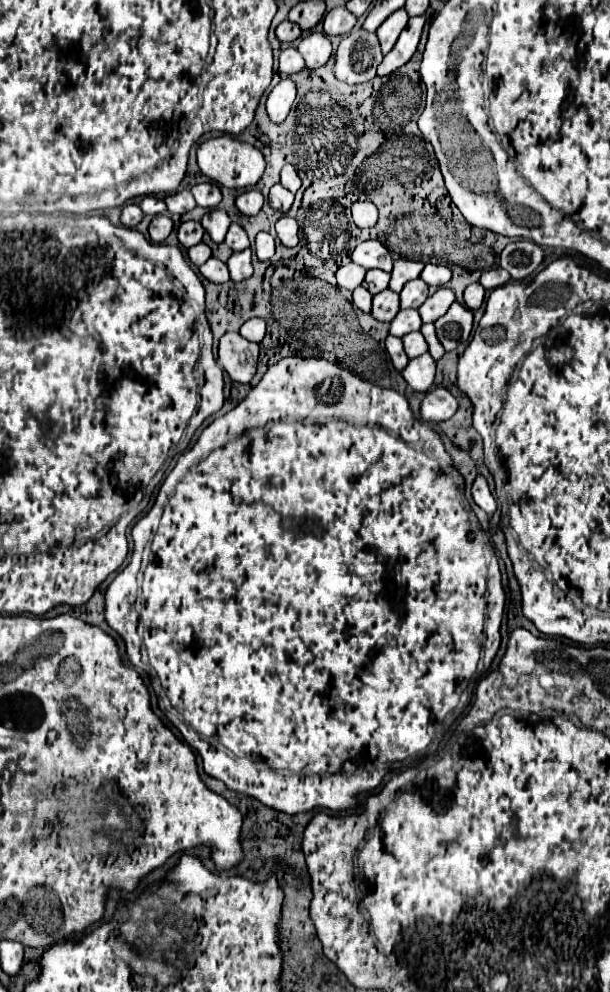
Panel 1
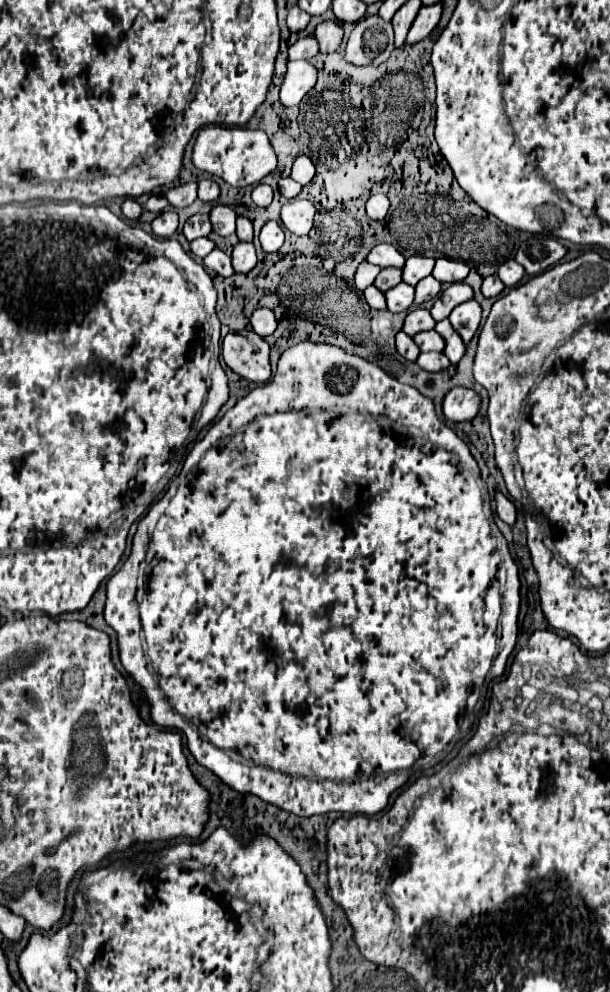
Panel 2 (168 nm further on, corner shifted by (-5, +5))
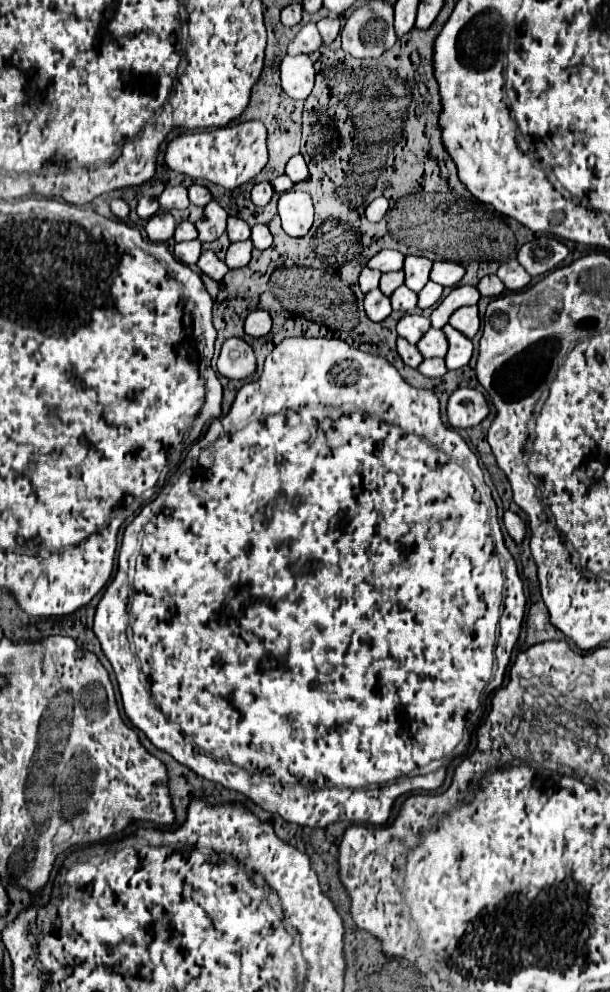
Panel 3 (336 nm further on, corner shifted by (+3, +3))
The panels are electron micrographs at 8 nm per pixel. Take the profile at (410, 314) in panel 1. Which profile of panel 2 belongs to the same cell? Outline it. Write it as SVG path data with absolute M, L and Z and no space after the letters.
M414 308L408 316L406 316L406 322L404 322L404 332L408 336L414 336L418 332L426 332L426 330L434 330L436 322L432 318L432 314L424 308Z

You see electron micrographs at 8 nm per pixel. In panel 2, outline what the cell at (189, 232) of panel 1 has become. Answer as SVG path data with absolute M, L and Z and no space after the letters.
M196 214L196 216L188 218L188 222L184 224L184 236L188 242L208 236L210 232L212 232L212 226L210 226L210 220L206 214Z

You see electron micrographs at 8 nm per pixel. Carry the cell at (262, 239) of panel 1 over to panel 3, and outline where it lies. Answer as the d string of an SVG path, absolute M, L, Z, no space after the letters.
M264 224L254 226L252 228L252 242L254 242L254 248L268 250L272 246L272 234L270 234L268 226L264 226Z

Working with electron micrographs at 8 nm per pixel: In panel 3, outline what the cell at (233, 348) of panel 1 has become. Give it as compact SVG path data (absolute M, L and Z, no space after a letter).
M228 338L222 344L218 372L230 380L248 380L254 376L256 356L244 338Z

